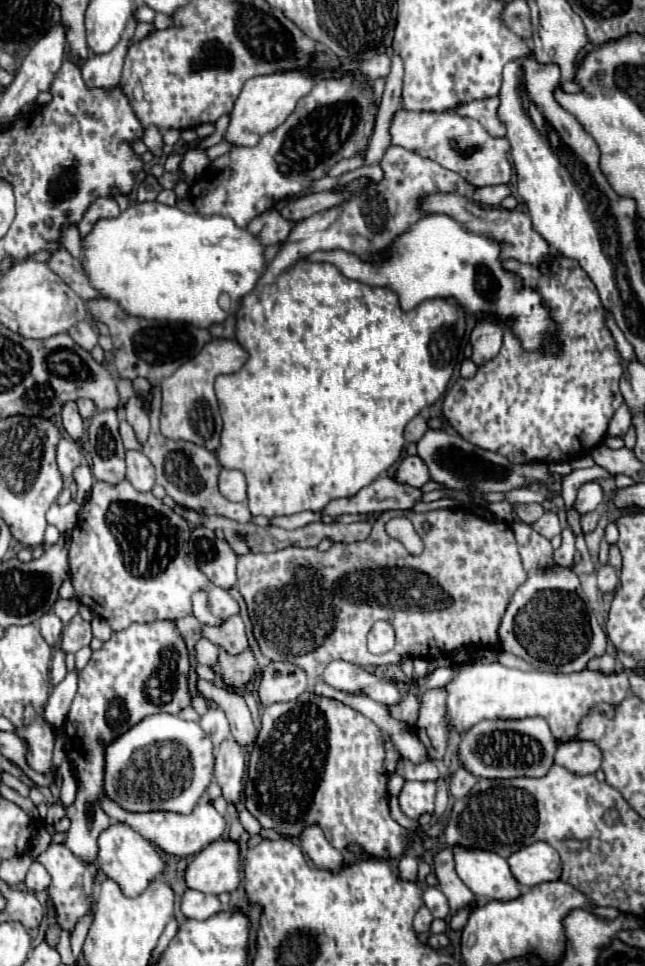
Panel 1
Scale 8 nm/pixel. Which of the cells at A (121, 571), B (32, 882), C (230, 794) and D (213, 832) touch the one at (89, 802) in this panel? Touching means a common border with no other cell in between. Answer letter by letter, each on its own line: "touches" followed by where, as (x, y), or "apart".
A: touches (144, 623)
B: apart
C: apart
D: touches (104, 808)

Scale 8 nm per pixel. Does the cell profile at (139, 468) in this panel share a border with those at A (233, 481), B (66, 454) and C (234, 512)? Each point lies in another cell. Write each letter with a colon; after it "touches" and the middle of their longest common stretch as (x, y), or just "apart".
A: apart
B: apart
C: touches (151, 464)

